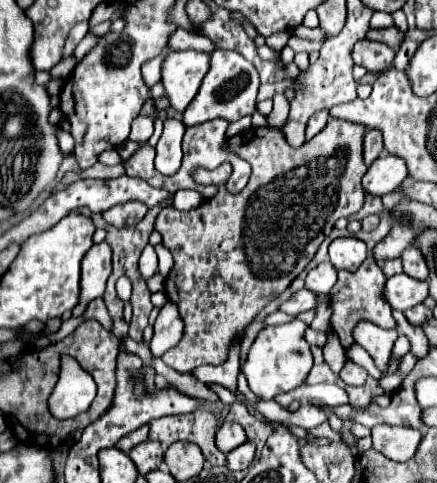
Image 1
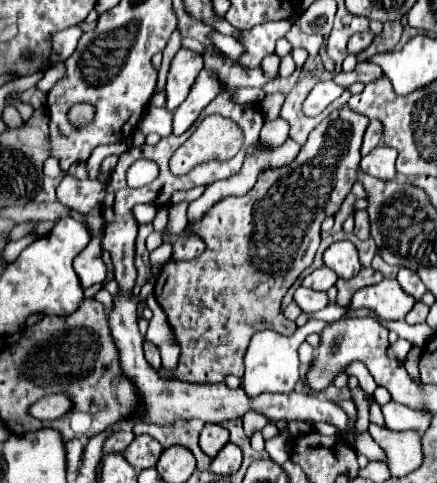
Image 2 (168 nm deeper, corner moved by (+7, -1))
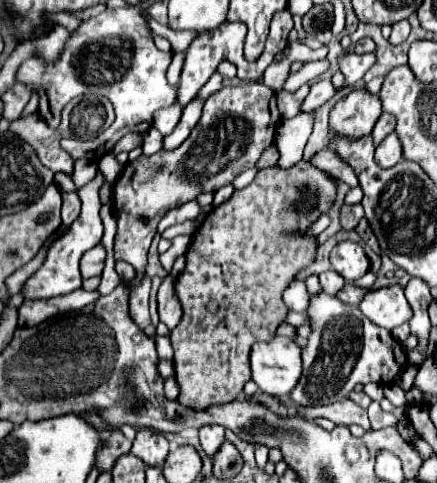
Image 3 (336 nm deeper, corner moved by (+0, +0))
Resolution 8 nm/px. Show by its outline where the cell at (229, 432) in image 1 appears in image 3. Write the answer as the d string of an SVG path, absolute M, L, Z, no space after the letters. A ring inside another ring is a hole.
M205 425L199 429L199 441L201 441L201 449L211 457L217 453L219 445L225 441L225 429L219 425Z

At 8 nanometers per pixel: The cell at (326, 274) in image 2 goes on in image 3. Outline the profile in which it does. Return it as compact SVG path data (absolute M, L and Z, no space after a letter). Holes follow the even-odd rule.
M335 271L319 273L319 281L321 281L323 291L329 293L329 295L337 295L343 289L343 285L345 285L345 279L339 273L335 273Z

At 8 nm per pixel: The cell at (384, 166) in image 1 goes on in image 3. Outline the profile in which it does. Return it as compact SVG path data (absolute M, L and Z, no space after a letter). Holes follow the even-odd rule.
M389 133L375 149L375 161L379 167L389 169L393 165L397 165L401 161L403 153L401 153L401 141L395 133Z

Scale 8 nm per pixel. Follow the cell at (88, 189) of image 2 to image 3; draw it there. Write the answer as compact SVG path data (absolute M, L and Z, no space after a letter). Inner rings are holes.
M79 159L79 161L75 163L73 183L75 183L77 187L83 187L85 183L93 181L93 179L95 179L95 175L97 175L97 163L93 163L93 161L83 161L83 159Z

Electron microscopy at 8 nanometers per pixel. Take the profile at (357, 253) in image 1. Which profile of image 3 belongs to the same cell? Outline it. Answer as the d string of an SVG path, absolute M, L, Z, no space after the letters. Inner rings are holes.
M341 241L331 251L331 265L345 281L355 281L369 271L369 259L365 251L353 241Z

